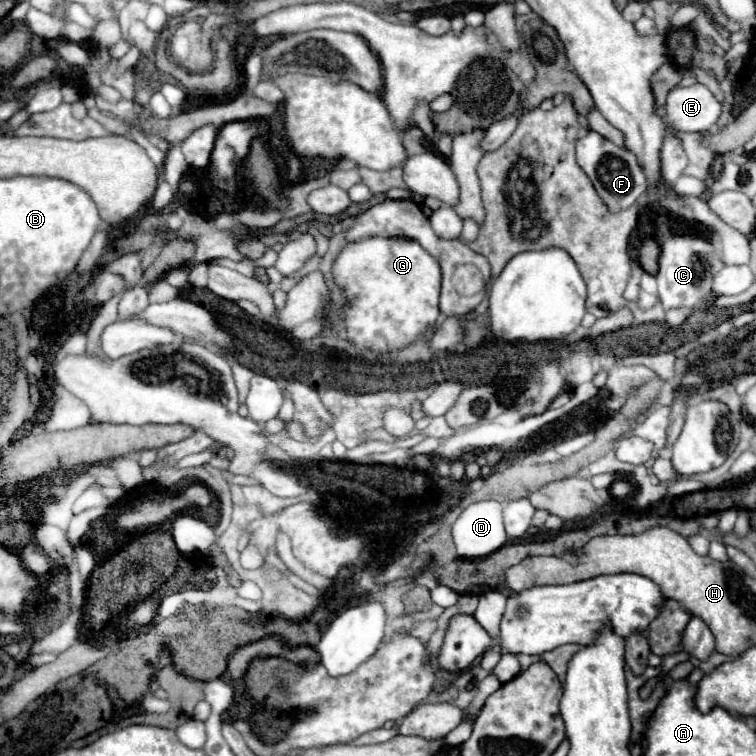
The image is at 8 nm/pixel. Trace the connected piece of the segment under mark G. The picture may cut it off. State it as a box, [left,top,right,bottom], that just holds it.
[333,237,441,353]

